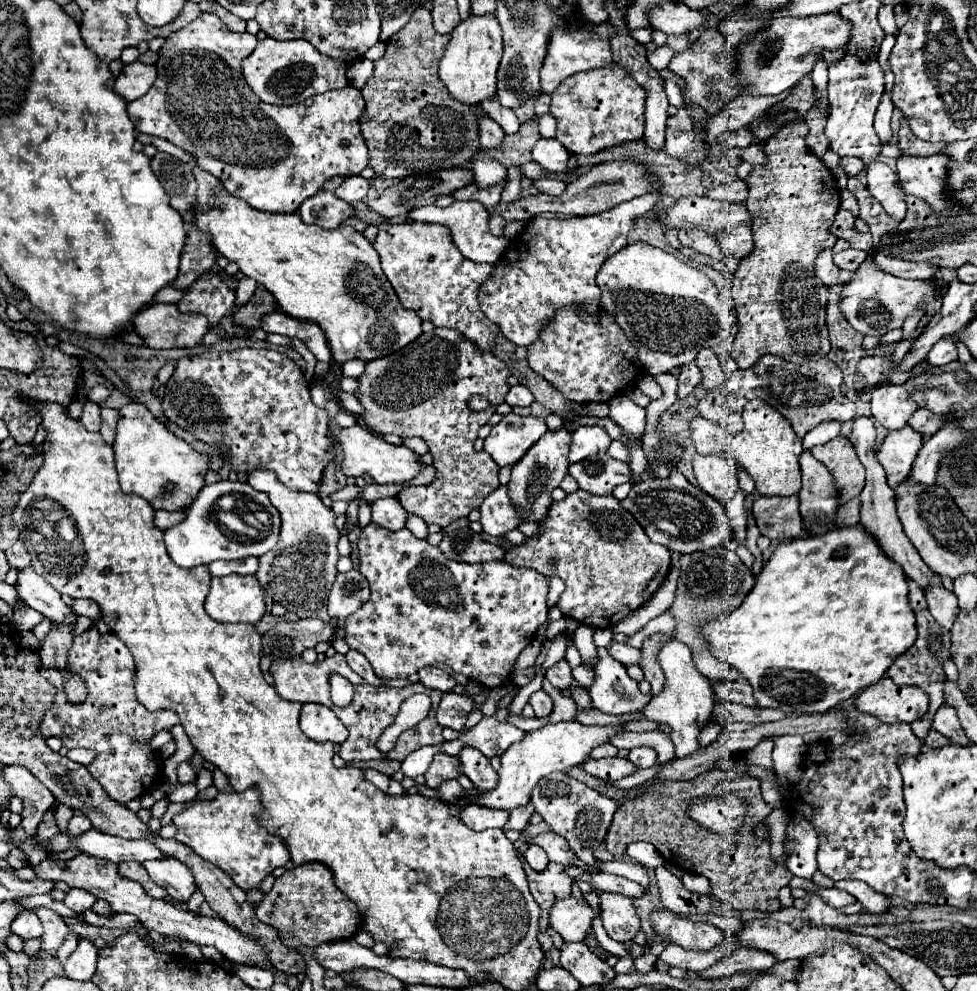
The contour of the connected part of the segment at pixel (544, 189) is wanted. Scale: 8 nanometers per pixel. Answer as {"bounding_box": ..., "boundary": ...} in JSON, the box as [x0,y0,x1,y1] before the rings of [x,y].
{"bounding_box":[533,177,565,195],"boundary":[[[541,177],[541,179],[533,179],[533,183],[541,193],[547,193],[547,195],[561,195],[565,191],[565,183],[559,179]]]}

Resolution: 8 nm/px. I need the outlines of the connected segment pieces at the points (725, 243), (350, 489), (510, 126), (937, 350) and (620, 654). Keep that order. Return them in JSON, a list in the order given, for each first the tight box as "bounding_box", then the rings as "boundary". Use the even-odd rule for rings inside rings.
[{"bounding_box":[719,227,753,261],"boundary":[[[735,227],[735,231],[727,231],[727,235],[719,235],[721,251],[741,261],[753,251],[753,233],[749,227]]]},{"bounding_box":[329,485,359,501],"boundary":[[[347,485],[345,489],[339,489],[339,491],[331,493],[329,497],[331,497],[333,501],[335,501],[335,499],[343,499],[343,501],[353,501],[353,499],[357,499],[357,495],[359,495],[357,487],[355,487],[355,485]]]},{"bounding_box":[483,97,521,135],"boundary":[[[495,97],[495,99],[489,99],[487,103],[483,103],[483,109],[491,115],[491,119],[495,119],[495,121],[501,125],[501,129],[503,129],[507,135],[513,135],[513,133],[519,131],[519,127],[521,127],[519,119],[515,117],[515,113],[513,113],[511,109],[505,109],[505,107],[499,105],[499,103],[497,103],[497,97]]]},{"bounding_box":[927,339,957,367],"boundary":[[[939,339],[939,343],[935,343],[935,347],[929,351],[927,361],[935,367],[939,365],[947,365],[951,361],[957,361],[957,347],[953,341],[949,339]]]},{"bounding_box":[607,641,641,667],"boundary":[[[611,641],[611,643],[607,645],[607,651],[609,651],[609,655],[611,655],[613,659],[617,659],[619,663],[623,663],[625,667],[627,667],[627,665],[633,665],[633,663],[639,665],[641,651],[635,649],[635,647],[631,647],[631,645],[627,645],[627,643]]]}]

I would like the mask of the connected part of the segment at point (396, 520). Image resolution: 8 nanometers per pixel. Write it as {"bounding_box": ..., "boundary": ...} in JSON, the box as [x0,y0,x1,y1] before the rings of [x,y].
{"bounding_box":[371,497,407,531],"boundary":[[[395,497],[379,499],[379,501],[371,503],[371,509],[373,509],[373,521],[377,525],[391,529],[391,531],[399,531],[405,527],[407,511],[403,509],[403,505]]]}

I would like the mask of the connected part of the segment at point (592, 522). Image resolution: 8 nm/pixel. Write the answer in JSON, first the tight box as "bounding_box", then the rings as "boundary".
{"bounding_box":[505,489,669,629],"boundary":[[[579,489],[567,495],[567,499],[553,503],[541,527],[541,537],[527,539],[525,545],[509,549],[505,561],[519,567],[531,567],[543,575],[561,577],[567,589],[557,605],[579,623],[595,625],[599,629],[613,627],[617,619],[623,619],[649,601],[669,573],[669,549],[651,543],[639,523],[635,523],[635,517],[629,511],[623,511],[619,501],[611,495],[595,497]]]}

